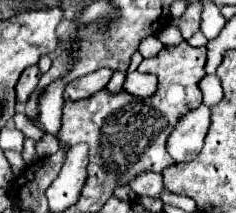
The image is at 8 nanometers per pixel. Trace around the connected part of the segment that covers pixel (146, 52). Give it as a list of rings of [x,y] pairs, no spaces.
[[[148,36],[146,40],[142,40],[142,44],[140,44],[140,54],[144,56],[144,58],[154,58],[154,56],[158,56],[158,52],[164,48],[164,44],[156,38],[156,36]]]

